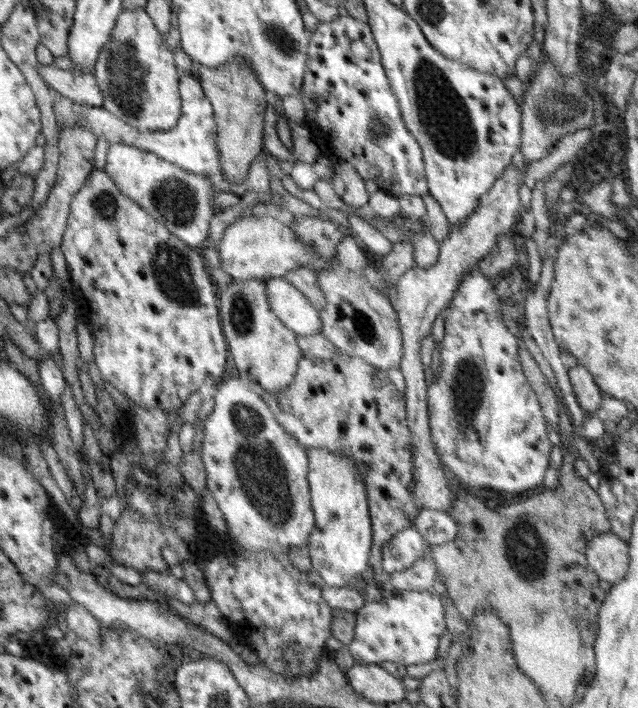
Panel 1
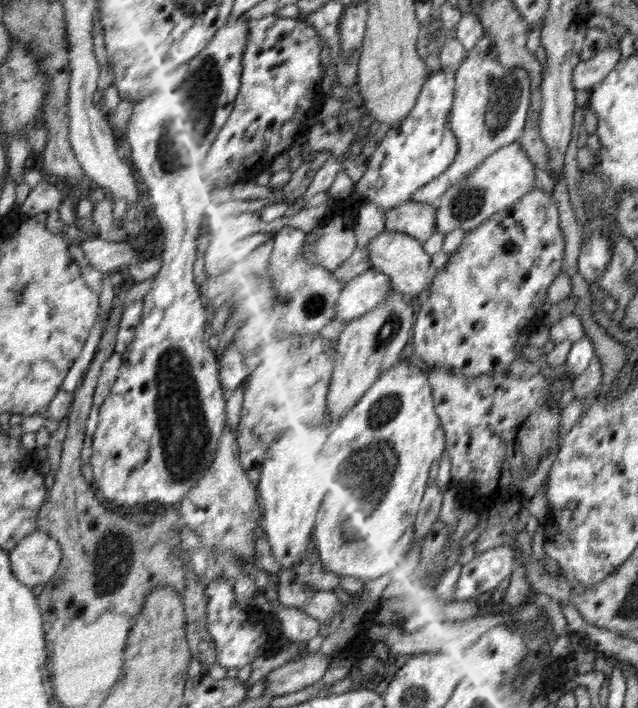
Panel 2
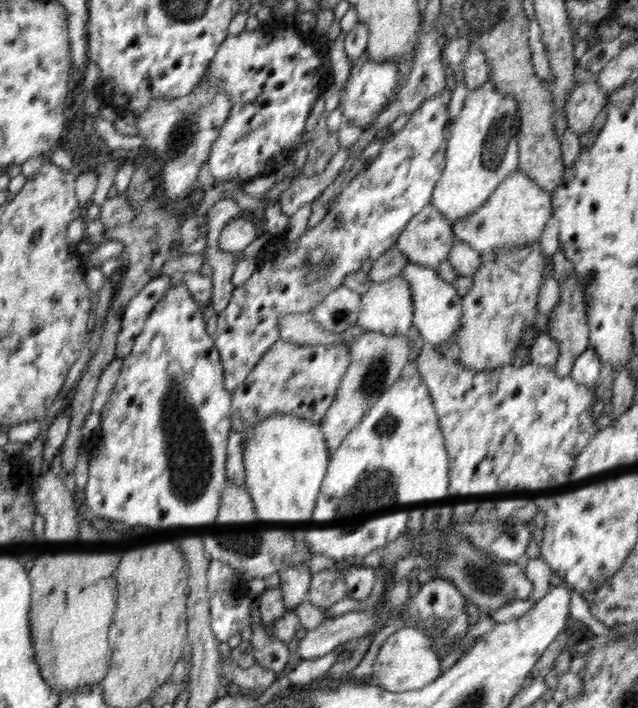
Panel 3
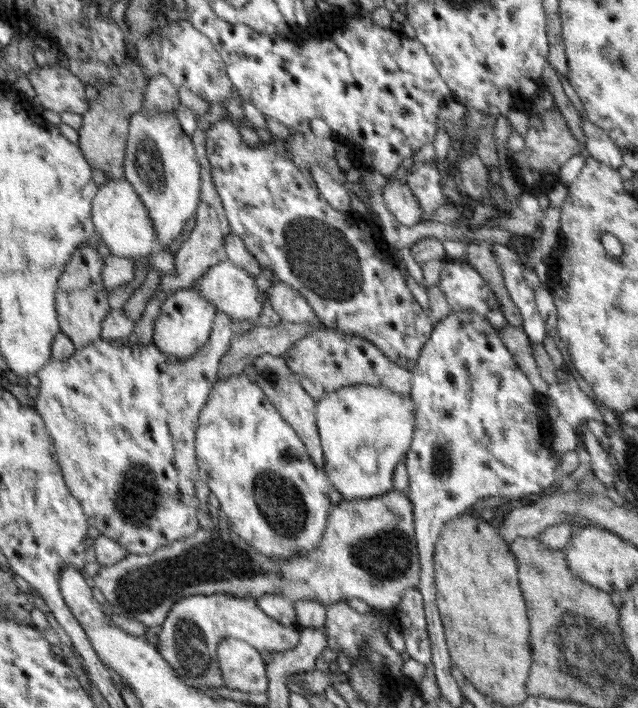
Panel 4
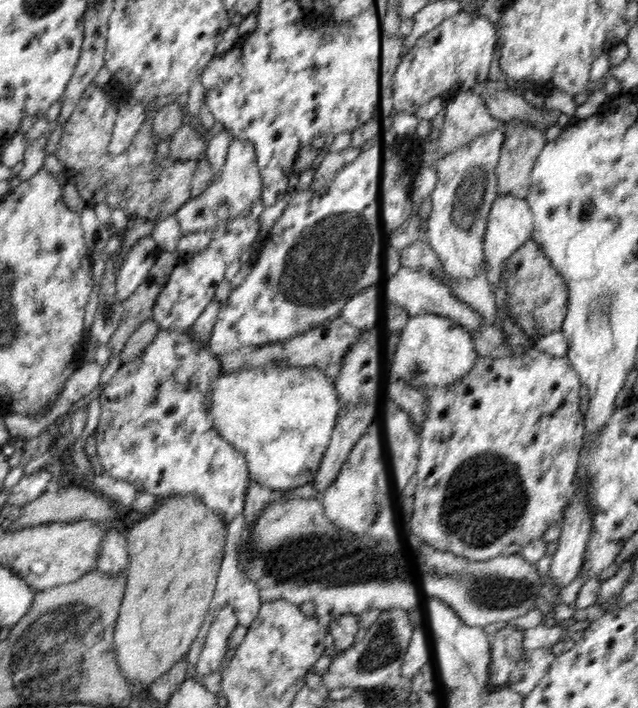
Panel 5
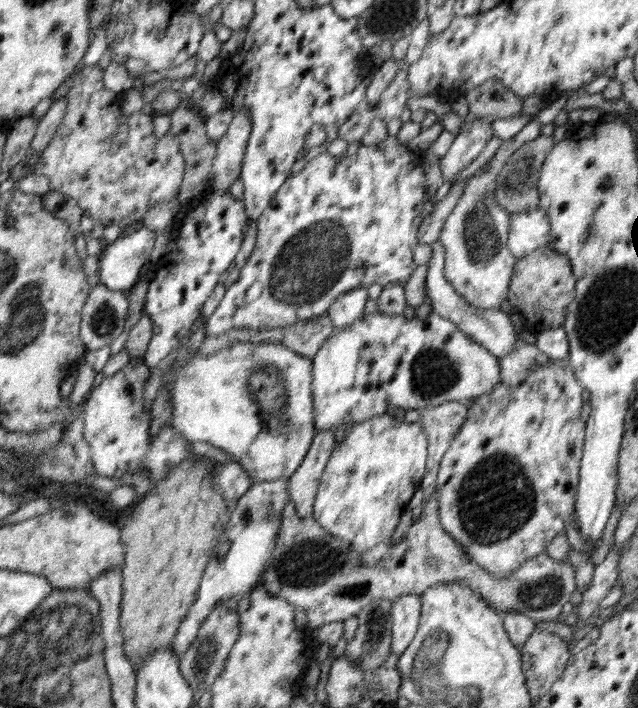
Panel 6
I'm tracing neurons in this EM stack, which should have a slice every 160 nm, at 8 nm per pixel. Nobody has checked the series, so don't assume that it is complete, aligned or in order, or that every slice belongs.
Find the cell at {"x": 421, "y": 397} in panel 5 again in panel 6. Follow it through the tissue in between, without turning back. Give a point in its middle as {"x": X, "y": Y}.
{"x": 442, "y": 422}

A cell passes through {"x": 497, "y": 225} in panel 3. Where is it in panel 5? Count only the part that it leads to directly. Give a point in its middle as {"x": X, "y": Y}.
{"x": 511, "y": 223}

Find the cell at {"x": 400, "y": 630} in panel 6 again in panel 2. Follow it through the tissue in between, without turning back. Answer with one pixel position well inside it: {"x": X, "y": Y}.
{"x": 423, "y": 687}

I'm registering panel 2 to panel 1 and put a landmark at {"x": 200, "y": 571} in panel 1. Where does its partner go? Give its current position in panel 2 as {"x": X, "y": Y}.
{"x": 433, "y": 566}

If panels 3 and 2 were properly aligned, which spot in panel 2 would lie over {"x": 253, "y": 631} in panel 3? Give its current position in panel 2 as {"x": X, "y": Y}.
{"x": 259, "y": 654}

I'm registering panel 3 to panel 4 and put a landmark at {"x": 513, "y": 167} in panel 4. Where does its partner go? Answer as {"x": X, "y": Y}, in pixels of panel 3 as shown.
{"x": 125, "y": 173}

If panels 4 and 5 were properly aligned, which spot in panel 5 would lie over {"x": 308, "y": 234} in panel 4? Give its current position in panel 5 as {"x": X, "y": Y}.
{"x": 343, "y": 233}

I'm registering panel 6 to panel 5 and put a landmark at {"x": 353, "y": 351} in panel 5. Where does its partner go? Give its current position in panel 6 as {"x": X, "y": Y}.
{"x": 335, "y": 353}

